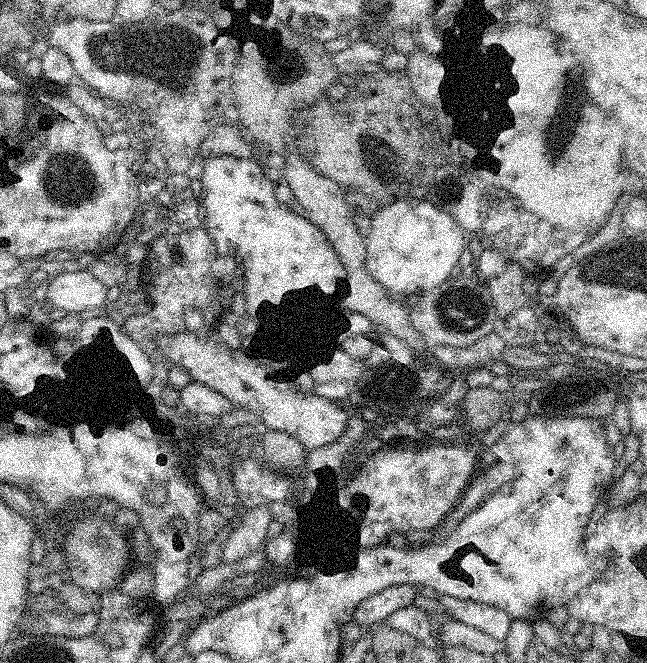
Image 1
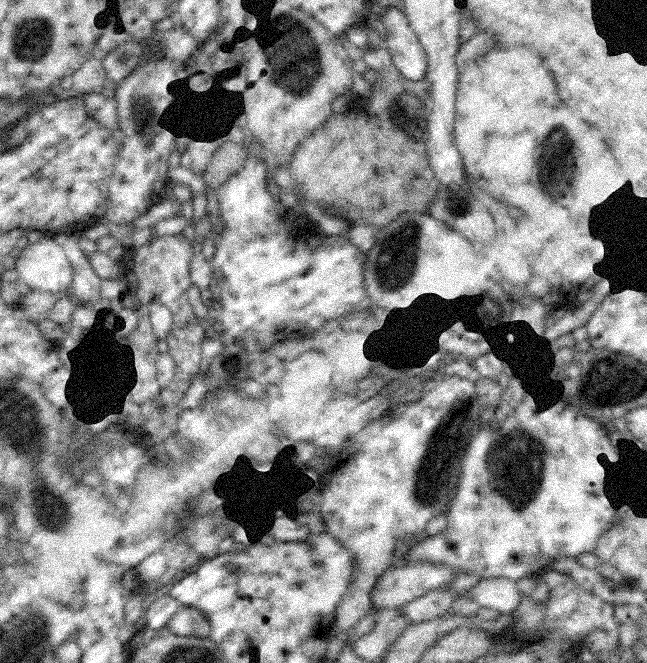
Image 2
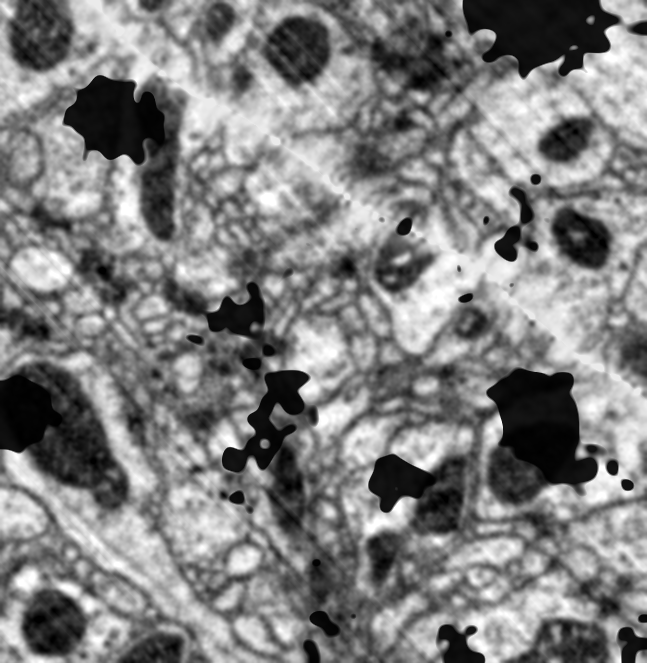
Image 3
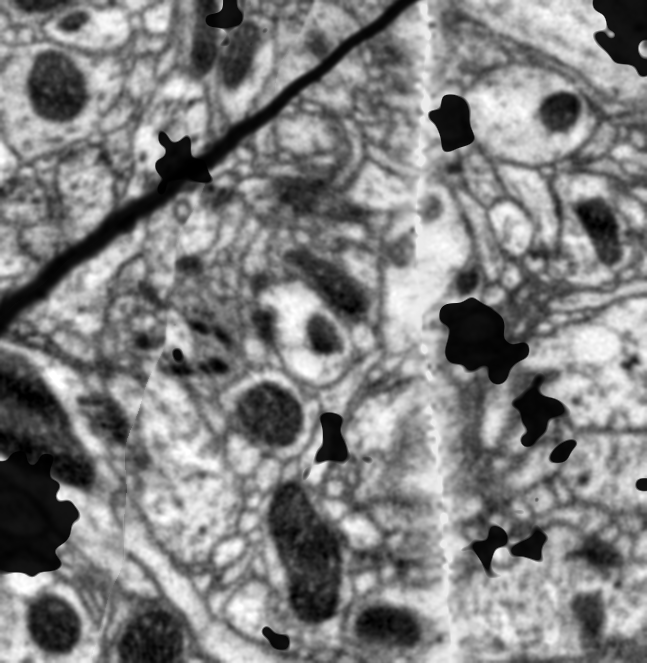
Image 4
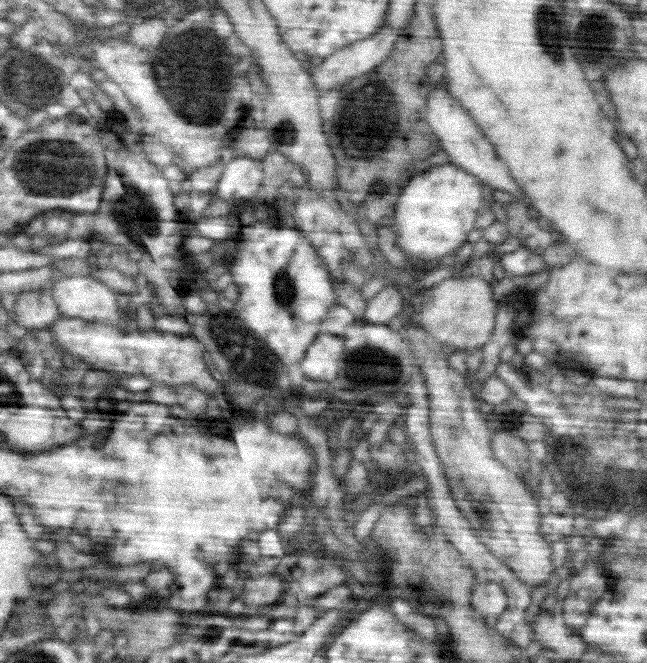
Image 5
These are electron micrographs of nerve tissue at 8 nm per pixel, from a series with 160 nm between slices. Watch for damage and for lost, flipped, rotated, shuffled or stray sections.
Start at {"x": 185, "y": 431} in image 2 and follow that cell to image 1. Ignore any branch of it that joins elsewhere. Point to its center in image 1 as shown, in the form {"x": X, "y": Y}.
{"x": 200, "y": 399}

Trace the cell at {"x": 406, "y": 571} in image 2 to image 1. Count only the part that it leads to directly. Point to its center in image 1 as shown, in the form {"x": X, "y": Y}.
{"x": 379, "y": 607}

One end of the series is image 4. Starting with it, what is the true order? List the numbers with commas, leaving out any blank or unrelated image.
4, 3, 2, 1, 5

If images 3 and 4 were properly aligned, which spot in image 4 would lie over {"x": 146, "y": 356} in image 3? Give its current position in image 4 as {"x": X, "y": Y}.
{"x": 113, "y": 357}

